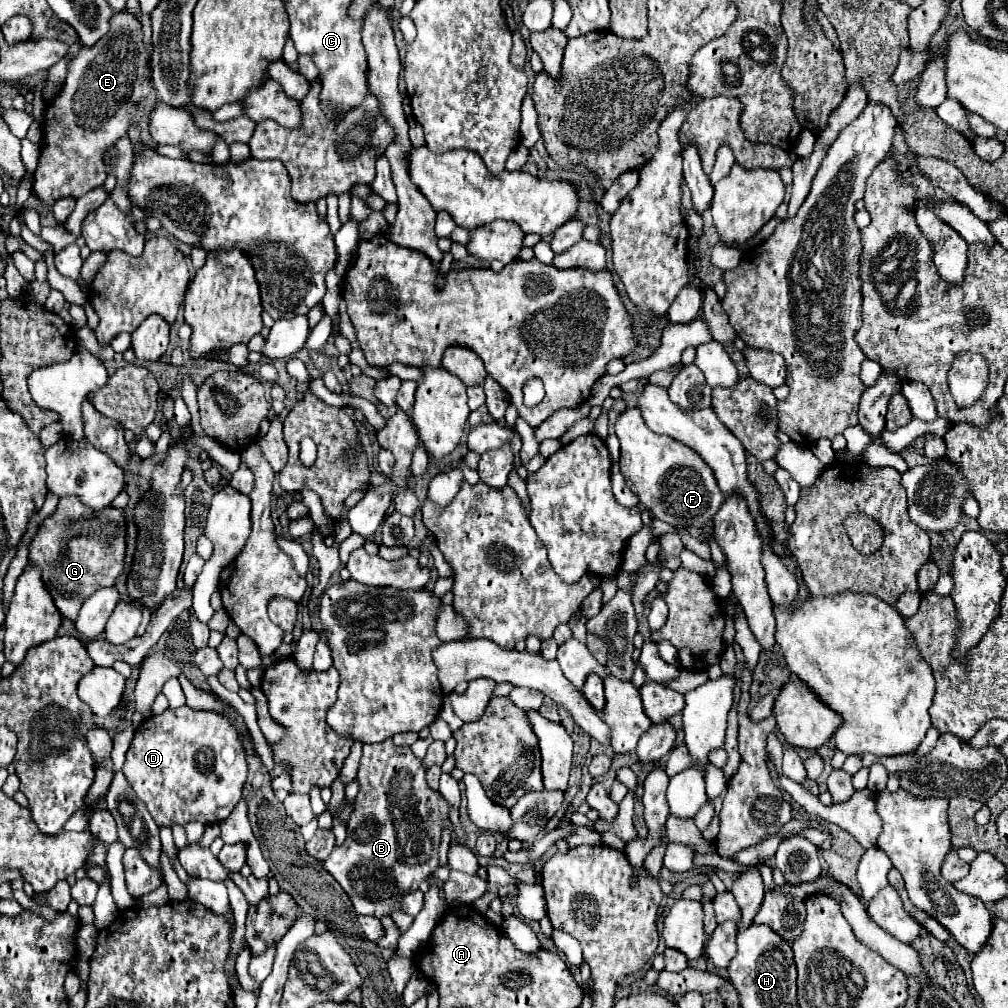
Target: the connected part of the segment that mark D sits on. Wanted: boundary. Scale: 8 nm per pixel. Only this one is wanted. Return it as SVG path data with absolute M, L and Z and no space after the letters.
M183 705L141 723L127 751L123 773L157 825L171 827L189 821L213 825L225 821L241 799L247 767L243 741L225 715Z

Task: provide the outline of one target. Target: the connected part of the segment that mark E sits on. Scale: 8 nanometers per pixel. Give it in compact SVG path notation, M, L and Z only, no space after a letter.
M127 9L111 17L109 33L93 47L83 47L67 69L63 89L47 103L47 123L43 123L45 147L33 177L37 197L53 205L59 197L81 197L103 185L107 169L103 153L117 143L131 125L149 119L157 105L157 91L151 83L151 51L143 41L141 21Z

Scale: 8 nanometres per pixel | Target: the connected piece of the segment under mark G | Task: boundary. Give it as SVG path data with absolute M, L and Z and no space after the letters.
M59 499L57 511L43 521L31 541L29 563L43 569L43 581L63 617L75 621L87 597L101 587L115 585L125 569L125 537L127 519L123 509L105 507L93 511L79 503L79 499Z

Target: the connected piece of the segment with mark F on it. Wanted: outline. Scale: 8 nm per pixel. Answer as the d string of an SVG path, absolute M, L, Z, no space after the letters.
M639 407L621 413L615 423L615 433L621 443L621 473L629 489L655 513L657 519L673 527L701 527L719 511L723 495L707 463L703 463L703 459L699 459L687 445L667 435L655 435L641 417Z

